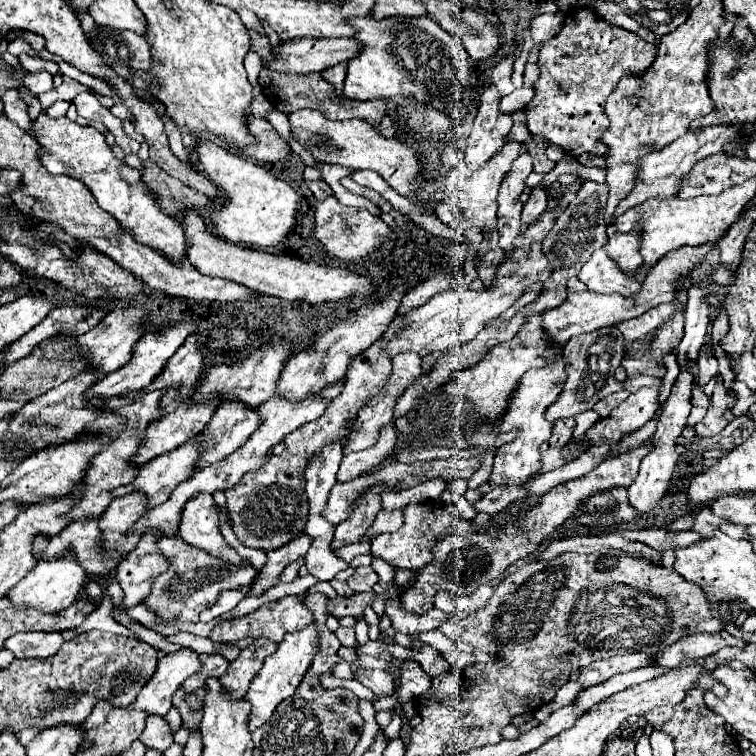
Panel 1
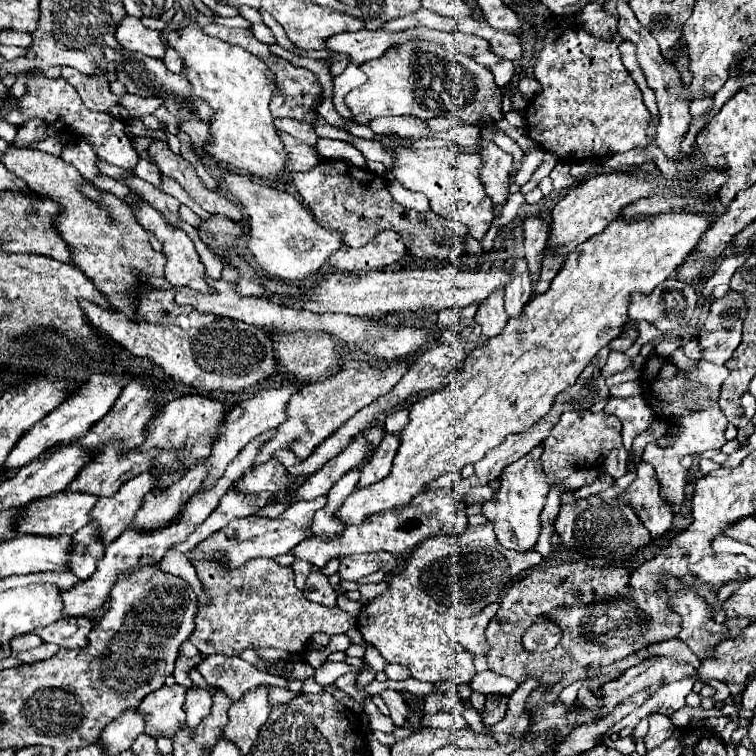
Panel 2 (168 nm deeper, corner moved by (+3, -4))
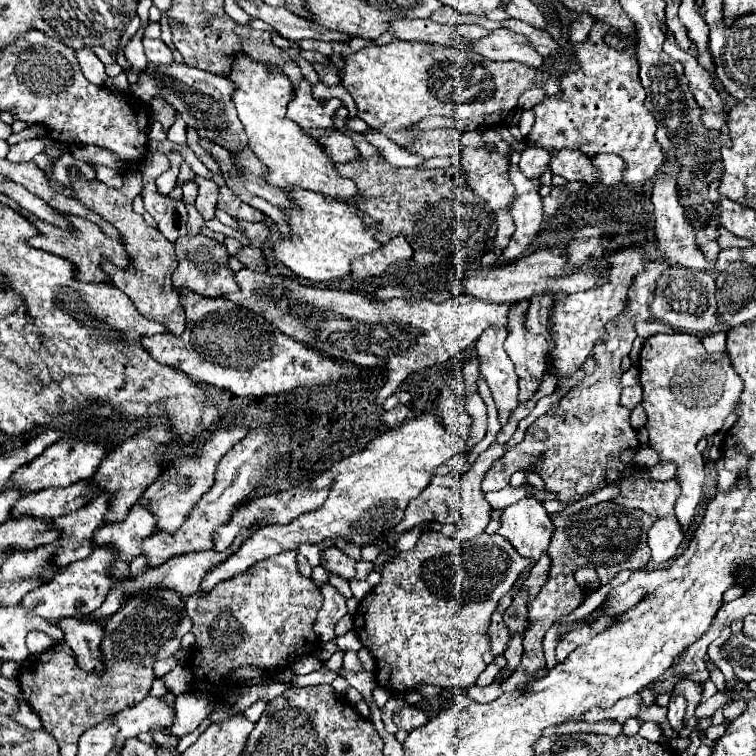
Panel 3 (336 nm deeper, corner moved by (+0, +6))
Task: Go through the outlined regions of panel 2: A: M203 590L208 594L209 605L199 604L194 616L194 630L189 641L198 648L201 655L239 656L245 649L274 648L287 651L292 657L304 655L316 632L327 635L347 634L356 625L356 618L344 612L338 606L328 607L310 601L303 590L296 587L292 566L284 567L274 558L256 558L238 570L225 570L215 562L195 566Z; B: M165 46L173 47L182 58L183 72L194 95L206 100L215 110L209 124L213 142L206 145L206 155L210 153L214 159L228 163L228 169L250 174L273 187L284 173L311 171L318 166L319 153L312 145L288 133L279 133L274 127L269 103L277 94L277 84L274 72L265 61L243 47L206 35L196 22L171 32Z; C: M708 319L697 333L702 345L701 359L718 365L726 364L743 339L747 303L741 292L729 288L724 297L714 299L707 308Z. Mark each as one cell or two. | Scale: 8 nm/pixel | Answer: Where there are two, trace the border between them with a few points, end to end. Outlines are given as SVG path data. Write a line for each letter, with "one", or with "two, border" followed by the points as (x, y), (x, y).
A: one
B: two, border (280, 133), (281, 141), (287, 154), (287, 161), (284, 166), (285, 172)
C: one

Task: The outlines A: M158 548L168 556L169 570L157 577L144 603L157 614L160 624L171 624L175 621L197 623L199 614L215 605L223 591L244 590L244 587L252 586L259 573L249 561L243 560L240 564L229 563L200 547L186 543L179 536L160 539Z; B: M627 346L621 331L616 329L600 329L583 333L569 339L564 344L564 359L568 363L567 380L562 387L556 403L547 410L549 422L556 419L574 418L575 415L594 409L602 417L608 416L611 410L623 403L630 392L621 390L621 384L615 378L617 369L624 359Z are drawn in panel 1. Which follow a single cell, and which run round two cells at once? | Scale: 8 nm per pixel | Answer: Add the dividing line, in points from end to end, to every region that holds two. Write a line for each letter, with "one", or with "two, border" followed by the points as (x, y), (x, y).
A: one
B: two, border (622, 390), (616, 390), (601, 398), (593, 408)

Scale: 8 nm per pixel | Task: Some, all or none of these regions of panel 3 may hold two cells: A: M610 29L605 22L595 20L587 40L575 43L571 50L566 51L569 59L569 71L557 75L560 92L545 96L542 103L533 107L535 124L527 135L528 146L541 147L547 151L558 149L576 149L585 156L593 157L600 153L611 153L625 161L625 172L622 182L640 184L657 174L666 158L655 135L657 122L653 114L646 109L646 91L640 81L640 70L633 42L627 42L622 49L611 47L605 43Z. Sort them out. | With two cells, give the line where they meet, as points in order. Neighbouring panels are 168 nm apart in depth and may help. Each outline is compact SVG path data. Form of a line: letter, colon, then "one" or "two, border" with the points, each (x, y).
A: one

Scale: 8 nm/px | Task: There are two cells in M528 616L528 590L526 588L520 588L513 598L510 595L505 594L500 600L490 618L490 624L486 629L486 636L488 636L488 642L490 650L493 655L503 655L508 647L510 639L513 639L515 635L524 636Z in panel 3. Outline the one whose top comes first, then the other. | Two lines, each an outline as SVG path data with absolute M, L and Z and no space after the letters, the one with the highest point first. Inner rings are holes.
M520 588L515 595L513 595L511 605L505 610L504 622L507 626L508 635L513 639L515 635L524 636L528 616L528 590Z
M505 594L500 600L490 618L490 624L486 629L486 636L488 636L488 642L490 650L493 655L503 655L510 642L507 626L504 622L504 613L509 605L511 605L512 597Z

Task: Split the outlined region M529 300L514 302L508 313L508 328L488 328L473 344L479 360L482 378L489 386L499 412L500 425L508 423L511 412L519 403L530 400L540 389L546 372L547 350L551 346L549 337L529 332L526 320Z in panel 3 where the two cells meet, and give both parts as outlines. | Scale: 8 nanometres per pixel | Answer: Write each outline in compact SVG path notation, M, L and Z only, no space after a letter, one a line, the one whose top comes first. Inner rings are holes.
M522 300L512 304L512 308L508 313L508 335L504 343L505 352L513 363L515 373L519 376L518 400L520 403L530 400L540 389L539 386L546 372L545 355L551 346L549 337L529 332L526 325L529 305L529 300Z
M488 328L473 344L479 360L482 378L489 386L499 412L500 425L508 423L518 400L519 376L504 349L508 328Z

